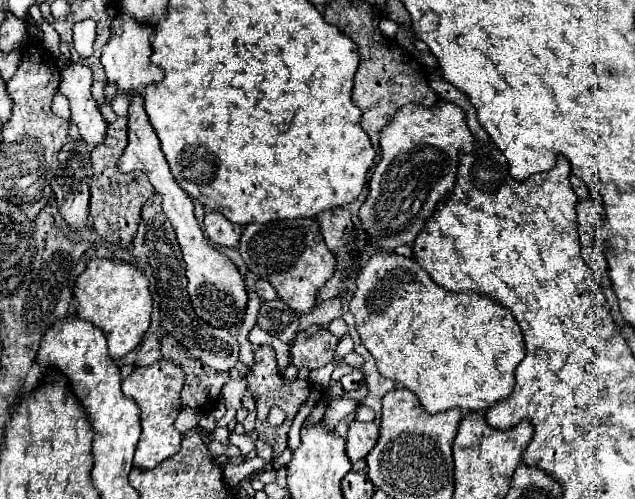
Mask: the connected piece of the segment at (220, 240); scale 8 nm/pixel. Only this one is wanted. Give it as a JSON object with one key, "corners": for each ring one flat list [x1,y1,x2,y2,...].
{"corners":[[210,212,204,216,204,230,206,230,206,236,214,244,228,246,228,248,236,248,240,236,242,236,242,226,230,222,220,212]]}

